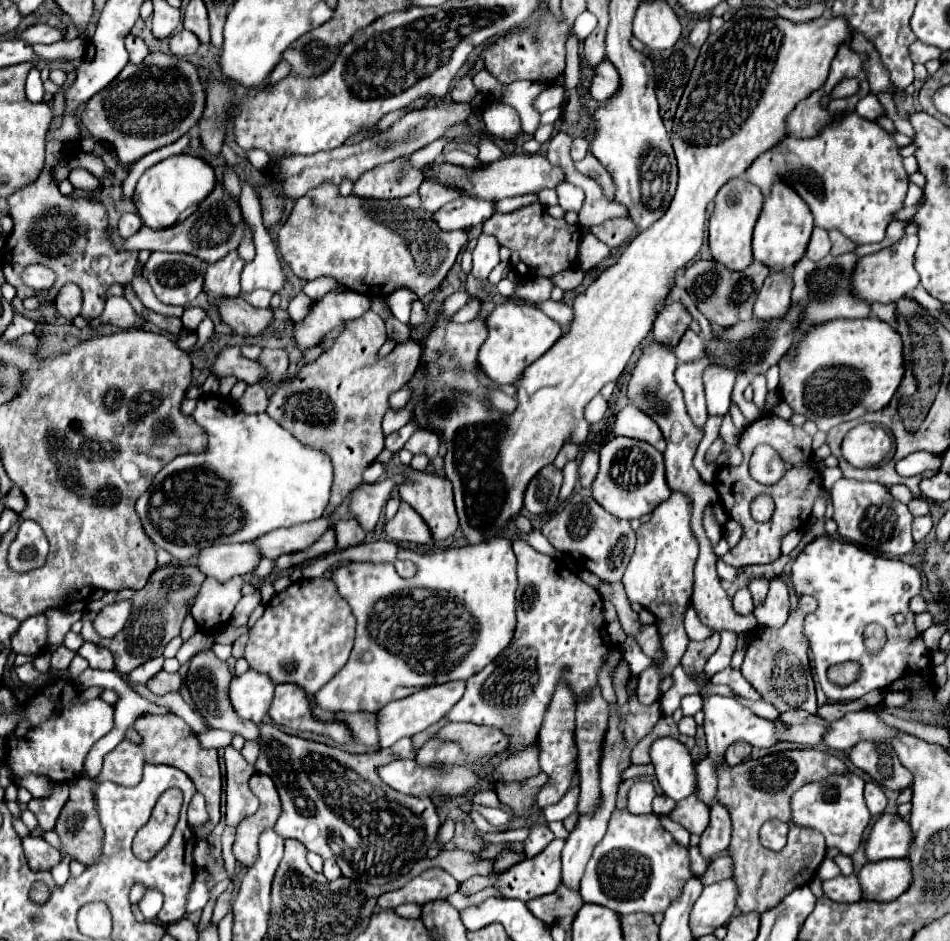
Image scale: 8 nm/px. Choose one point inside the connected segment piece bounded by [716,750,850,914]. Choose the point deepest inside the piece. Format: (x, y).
(754, 791)

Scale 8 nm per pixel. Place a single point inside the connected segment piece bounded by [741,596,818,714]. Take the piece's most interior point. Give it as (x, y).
(776, 663)

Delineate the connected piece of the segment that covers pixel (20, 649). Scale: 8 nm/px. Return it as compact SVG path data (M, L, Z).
M46 614L30 616L20 624L12 636L12 650L24 656L38 656L48 646L48 618Z

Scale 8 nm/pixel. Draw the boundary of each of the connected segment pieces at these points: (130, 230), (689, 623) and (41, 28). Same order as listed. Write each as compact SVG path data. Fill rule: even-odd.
M124 212L124 214L120 216L120 222L118 222L120 236L122 236L122 238L128 238L128 236L132 236L134 232L138 232L140 224L142 224L142 220L140 220L140 216L138 216L138 214Z
M690 604L688 610L686 610L686 616L684 616L684 630L686 630L690 640L704 640L704 638L708 638L712 634L712 632L708 632L704 628L704 624L700 622L700 618L698 618L692 604Z
M36 24L36 26L30 26L26 28L18 38L20 40L28 40L28 44L54 44L58 40L64 40L66 32L50 26L50 24Z

